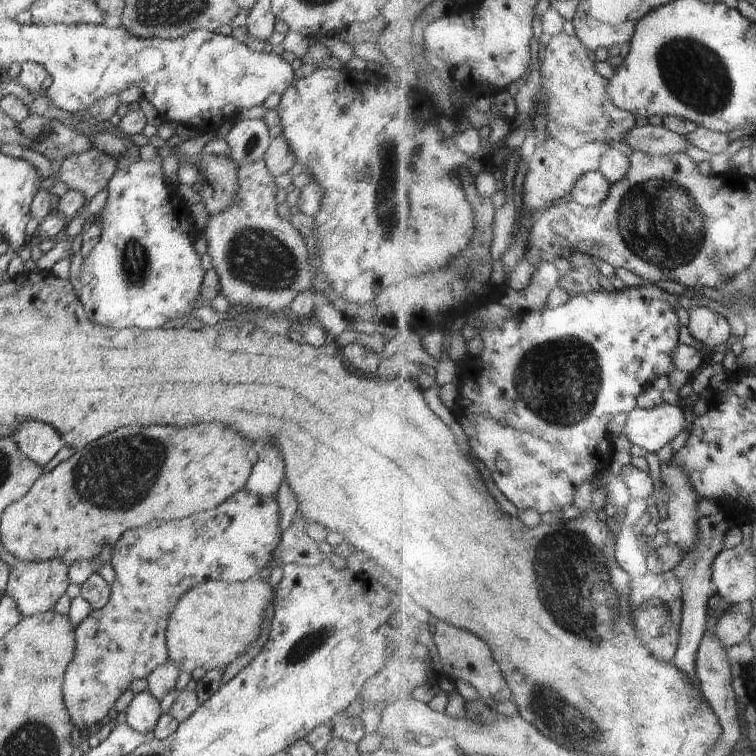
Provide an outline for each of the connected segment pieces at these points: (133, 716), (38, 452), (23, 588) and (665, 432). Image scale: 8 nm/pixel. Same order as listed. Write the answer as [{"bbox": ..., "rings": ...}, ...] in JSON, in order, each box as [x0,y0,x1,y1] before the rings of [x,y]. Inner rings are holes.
[{"bbox":[125,689,162,736],"rings":[[[147,689],[134,694],[132,701],[125,709],[126,722],[137,732],[148,736],[155,729],[162,711],[160,702]],[[148,732],[148,733],[147,733]]]},{"bbox":[9,422,65,467],"rings":[[[22,422],[9,436],[24,456],[43,467],[65,445],[57,430],[44,422]]]},{"bbox":[4,558,71,618],"rings":[[[59,558],[40,562],[16,560],[12,566],[13,569],[9,572],[9,579],[4,594],[16,601],[18,610],[23,618],[52,610],[59,598],[66,593],[66,588],[71,584],[68,577],[69,568]]]},{"bbox":[622,403,686,453],"rings":[[[668,403],[649,409],[636,407],[627,413],[622,433],[633,444],[657,453],[672,442],[686,424],[683,405]]]}]

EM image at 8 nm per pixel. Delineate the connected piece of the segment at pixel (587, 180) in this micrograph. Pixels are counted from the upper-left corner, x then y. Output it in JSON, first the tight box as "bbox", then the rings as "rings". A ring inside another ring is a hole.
{"bbox":[571,169,612,207],"rings":[[[600,169],[591,170],[578,180],[571,197],[585,207],[593,207],[609,197],[612,185]]]}

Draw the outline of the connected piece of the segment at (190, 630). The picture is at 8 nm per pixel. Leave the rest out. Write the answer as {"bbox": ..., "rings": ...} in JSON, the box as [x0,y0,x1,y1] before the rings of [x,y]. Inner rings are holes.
{"bbox":[166,578,275,672],"rings":[[[254,578],[245,581],[228,582],[224,579],[209,580],[191,588],[176,603],[166,629],[166,646],[169,660],[184,672],[196,668],[226,668],[237,658],[243,657],[259,640],[261,629],[265,624],[265,611],[273,604],[275,591],[264,579]]]}

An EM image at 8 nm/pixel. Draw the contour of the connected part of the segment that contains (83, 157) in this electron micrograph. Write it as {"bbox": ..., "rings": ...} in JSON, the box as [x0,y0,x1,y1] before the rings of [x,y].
{"bbox":[57,147,117,201],"rings":[[[94,147],[67,156],[61,163],[57,181],[64,182],[69,190],[82,193],[87,201],[106,187],[117,171],[117,159]]]}

